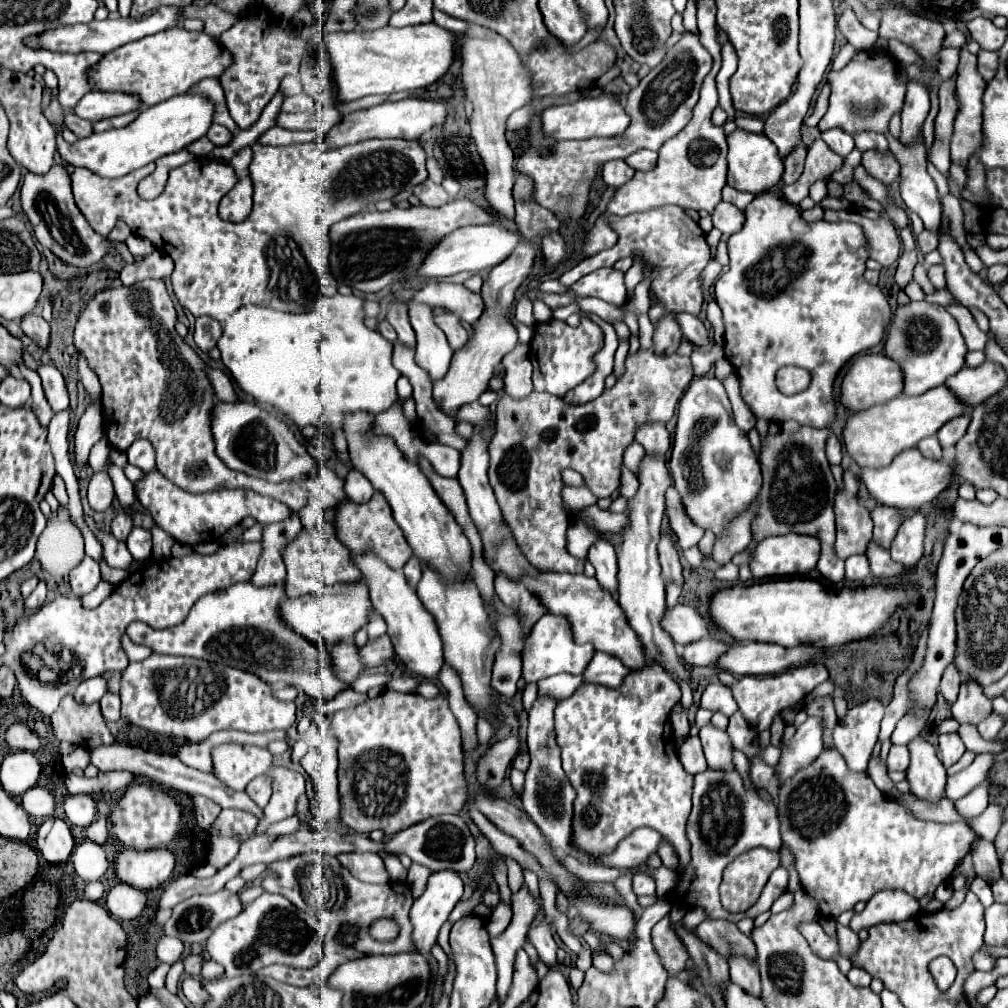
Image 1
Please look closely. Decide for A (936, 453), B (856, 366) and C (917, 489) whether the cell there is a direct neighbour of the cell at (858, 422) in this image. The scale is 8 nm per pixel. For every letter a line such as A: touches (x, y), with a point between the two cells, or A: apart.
A: touches (924, 438)
B: touches (876, 403)
C: touches (890, 462)

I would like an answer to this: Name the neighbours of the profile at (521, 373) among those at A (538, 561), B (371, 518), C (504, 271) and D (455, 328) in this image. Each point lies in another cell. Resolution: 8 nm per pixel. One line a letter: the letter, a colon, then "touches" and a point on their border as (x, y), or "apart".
A: touches (516, 398)
B: apart
C: touches (507, 353)
D: apart

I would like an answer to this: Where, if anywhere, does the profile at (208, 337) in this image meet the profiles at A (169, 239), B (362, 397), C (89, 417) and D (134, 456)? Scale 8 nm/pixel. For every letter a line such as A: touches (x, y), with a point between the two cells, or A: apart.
A: touches (210, 316)
B: touches (220, 335)
C: apart
D: apart

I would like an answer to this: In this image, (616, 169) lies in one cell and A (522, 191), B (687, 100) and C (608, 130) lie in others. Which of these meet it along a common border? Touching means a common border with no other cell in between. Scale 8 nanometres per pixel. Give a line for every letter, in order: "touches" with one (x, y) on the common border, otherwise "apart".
A: apart
B: touches (611, 159)
C: apart

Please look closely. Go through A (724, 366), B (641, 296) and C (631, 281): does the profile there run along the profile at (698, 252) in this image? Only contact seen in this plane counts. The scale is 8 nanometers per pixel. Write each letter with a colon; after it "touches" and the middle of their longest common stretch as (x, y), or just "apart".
A: apart
B: touches (650, 281)
C: touches (643, 263)

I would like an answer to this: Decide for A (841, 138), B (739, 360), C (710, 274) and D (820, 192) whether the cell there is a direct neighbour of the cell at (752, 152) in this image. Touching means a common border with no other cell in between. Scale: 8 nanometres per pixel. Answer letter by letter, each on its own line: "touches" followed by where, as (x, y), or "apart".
A: apart
B: touches (762, 191)
C: apart
D: apart

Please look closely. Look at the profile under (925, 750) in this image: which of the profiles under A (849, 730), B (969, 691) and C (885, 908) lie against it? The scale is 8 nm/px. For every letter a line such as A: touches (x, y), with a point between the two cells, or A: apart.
A: apart
B: apart
C: apart

